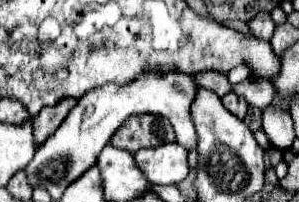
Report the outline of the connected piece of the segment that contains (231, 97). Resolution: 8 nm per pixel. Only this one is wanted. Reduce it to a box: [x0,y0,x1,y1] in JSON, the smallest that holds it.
[221,93,247,119]

